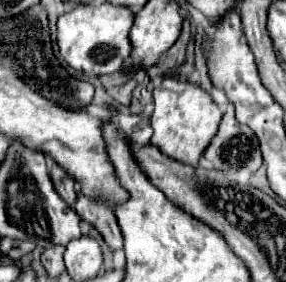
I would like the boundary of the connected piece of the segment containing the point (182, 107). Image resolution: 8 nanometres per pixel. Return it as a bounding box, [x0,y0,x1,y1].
[151,75,223,167]

